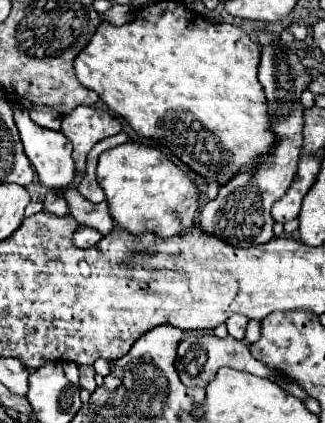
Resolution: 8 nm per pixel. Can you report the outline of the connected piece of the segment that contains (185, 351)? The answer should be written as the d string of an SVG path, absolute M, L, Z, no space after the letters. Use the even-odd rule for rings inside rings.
M200 334L200 336L188 336L186 340L180 342L178 356L176 356L176 372L180 374L180 380L186 386L202 386L204 388L216 376L216 372L222 366L230 366L230 368L236 368L236 370L246 370L246 372L260 377L282 377L284 381L291 382L278 370L272 370L262 362L254 360L252 354L250 354L250 342L246 342L246 340L234 340L232 336L216 338L214 334Z

